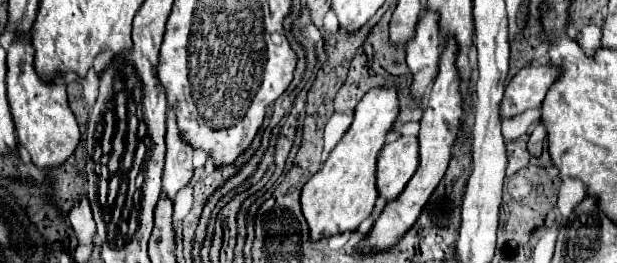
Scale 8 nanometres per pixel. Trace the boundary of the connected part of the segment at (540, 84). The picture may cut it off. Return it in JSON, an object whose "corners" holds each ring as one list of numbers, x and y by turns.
{"corners":[[551,65,523,67,505,87,505,95,501,99,501,117,515,117,527,109,539,107,557,75,557,69]]}

